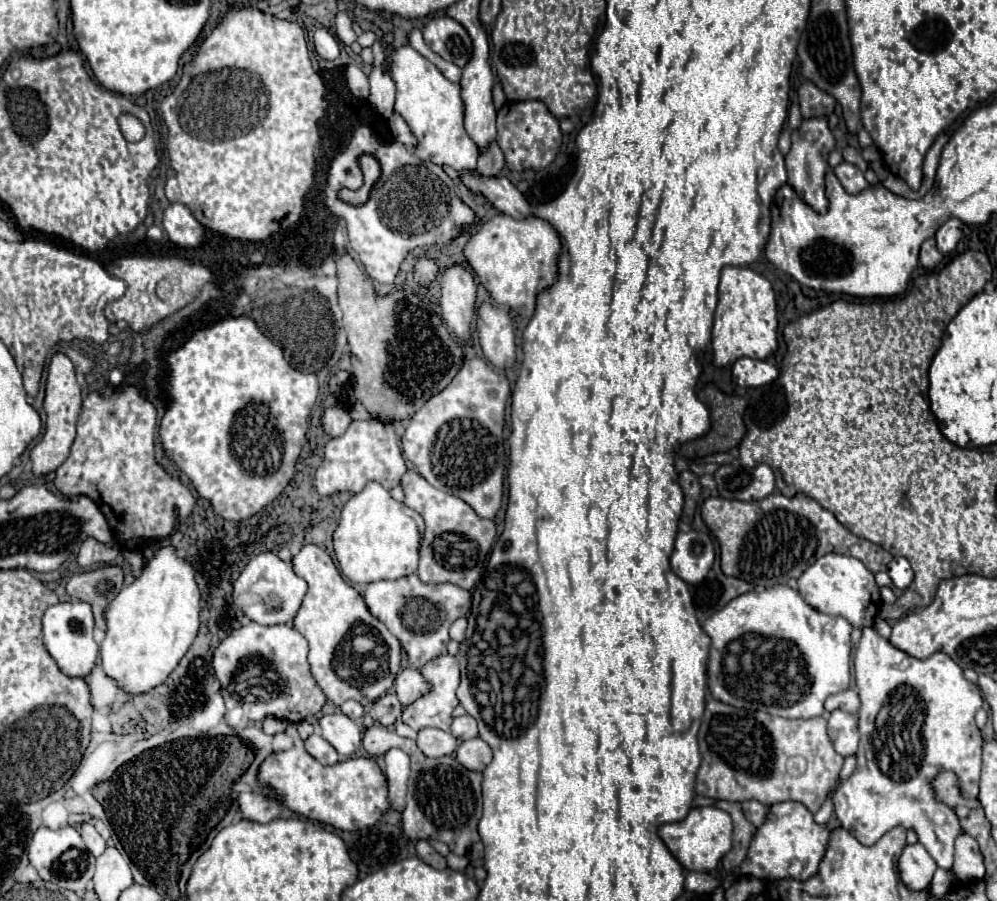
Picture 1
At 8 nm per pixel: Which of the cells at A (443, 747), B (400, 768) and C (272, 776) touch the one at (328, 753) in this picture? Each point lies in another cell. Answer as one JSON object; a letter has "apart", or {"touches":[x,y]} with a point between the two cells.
{"A":"apart","B":"apart","C":{"touches":[316,759]}}

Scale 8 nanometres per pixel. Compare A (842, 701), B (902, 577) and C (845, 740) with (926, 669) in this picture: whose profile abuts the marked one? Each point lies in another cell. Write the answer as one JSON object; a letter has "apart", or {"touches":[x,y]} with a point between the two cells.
{"A":{"touches":[858,698]},"B":"apart","C":{"touches":[859,734]}}

